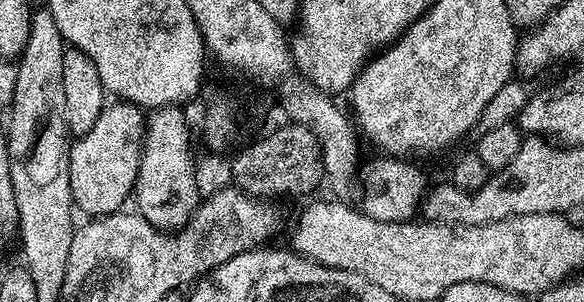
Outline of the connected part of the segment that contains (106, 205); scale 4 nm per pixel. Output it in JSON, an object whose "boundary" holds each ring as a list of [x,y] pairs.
{"boundary":[[[110,102],[103,108],[100,118],[96,118],[96,126],[77,137],[70,145],[70,185],[75,209],[79,213],[87,212],[90,218],[110,216],[114,212],[123,211],[122,204],[131,199],[136,182],[136,174],[142,157],[142,137],[146,126],[146,116],[137,104]]]}

